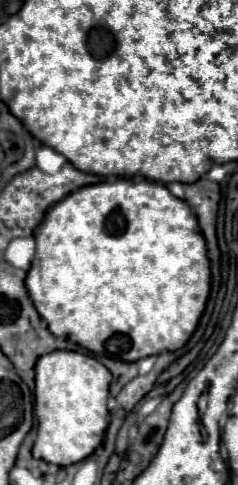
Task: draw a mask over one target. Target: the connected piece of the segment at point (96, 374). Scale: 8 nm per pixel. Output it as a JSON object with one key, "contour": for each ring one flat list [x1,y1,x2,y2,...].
{"contour":[[55,350,41,356,35,364,35,416,39,420,39,430,33,446,33,456,57,466,69,466,91,456,95,448,101,444,109,424,109,410,107,410,109,384,111,384,111,372,99,360,87,354]]}

